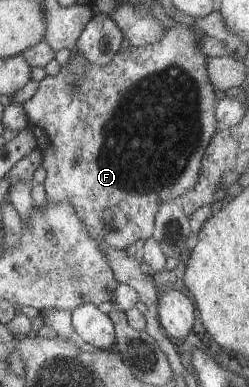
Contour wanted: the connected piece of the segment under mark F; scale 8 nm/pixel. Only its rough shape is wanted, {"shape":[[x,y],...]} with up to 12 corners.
{"shape":[[196,25],[21,105],[47,203],[126,250],[221,128]]}

